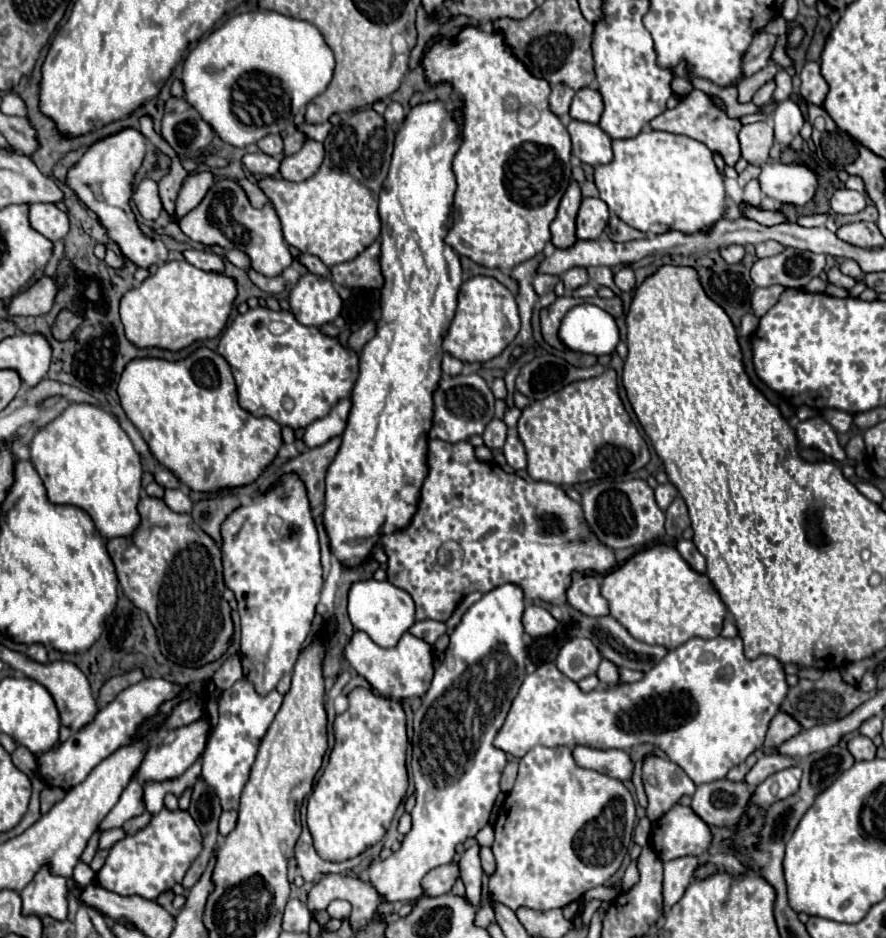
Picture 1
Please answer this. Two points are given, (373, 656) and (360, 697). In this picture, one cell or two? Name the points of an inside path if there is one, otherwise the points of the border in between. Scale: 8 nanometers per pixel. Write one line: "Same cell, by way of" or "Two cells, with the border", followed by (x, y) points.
Two cells, with the border (372, 688), (374, 689), (374, 691), (377, 691), (382, 695), (389, 695), (391, 698), (400, 701)

